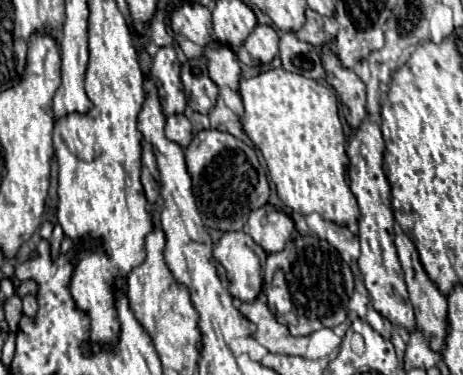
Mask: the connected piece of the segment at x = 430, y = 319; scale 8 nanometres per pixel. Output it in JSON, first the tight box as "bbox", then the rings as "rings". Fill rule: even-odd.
{"bbox":[395,233,447,353],"rings":[[[397,233],[395,235],[395,247],[397,247],[397,255],[399,255],[399,261],[401,261],[401,267],[403,267],[403,273],[405,273],[405,283],[407,283],[407,289],[409,289],[409,301],[411,301],[411,305],[415,309],[417,327],[429,339],[431,349],[441,353],[443,351],[443,339],[445,339],[445,333],[447,333],[447,323],[445,323],[447,299],[439,291],[439,287],[429,279],[429,275],[425,273],[425,269],[423,269],[423,265],[419,261],[419,253],[415,249],[415,243],[407,233]]]}

